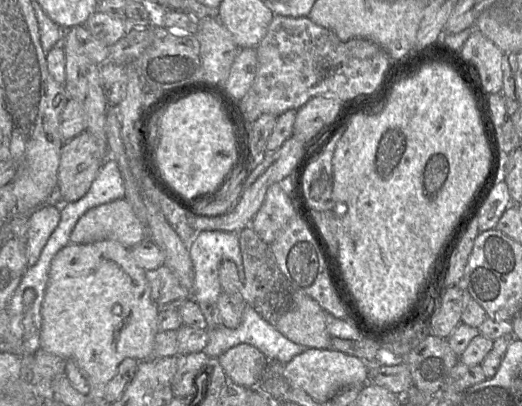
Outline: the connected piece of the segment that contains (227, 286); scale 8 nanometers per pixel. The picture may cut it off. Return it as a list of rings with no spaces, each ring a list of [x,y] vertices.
[[[248,225],[238,233],[245,279],[241,282],[235,263],[223,260],[219,267],[222,291],[240,295],[246,305],[253,307],[260,316],[288,340],[306,348],[328,349],[331,336],[325,324],[325,311],[311,297],[293,288],[277,265],[270,244],[265,243]]]

